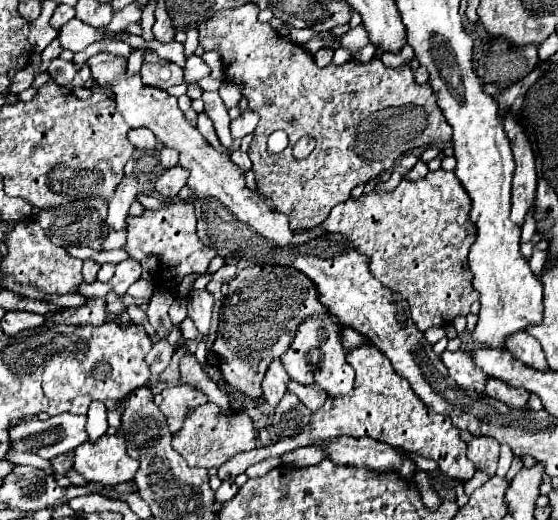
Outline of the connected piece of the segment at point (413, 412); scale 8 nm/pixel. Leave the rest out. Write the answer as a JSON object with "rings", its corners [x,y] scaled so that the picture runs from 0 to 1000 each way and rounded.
{"rings":[[[656,660],[656,663],[634,667],[631,675],[624,675],[620,694],[638,713],[638,737],[624,760],[613,760],[602,767],[584,767],[581,779],[559,794],[552,821],[538,837],[505,844],[495,856],[480,856],[470,863],[455,863],[455,867],[423,875],[419,883],[412,883],[412,890],[401,890],[391,902],[391,917],[398,925],[419,925],[423,913],[437,910],[459,887],[470,887],[477,879],[502,879],[534,860],[570,856],[588,844],[602,844],[602,840],[616,840],[616,837],[620,840],[631,837],[638,844],[642,840],[681,844],[685,852],[695,852],[703,860],[720,860],[720,863],[742,867],[756,879],[778,883],[789,894],[792,910],[810,921],[839,925],[849,917],[853,898],[835,879],[835,852],[824,844],[824,829],[810,817],[803,798],[778,794],[771,783],[763,783],[756,775],[756,767],[738,752],[735,737],[728,729],[720,729],[703,710],[695,687],[674,663]]]}

